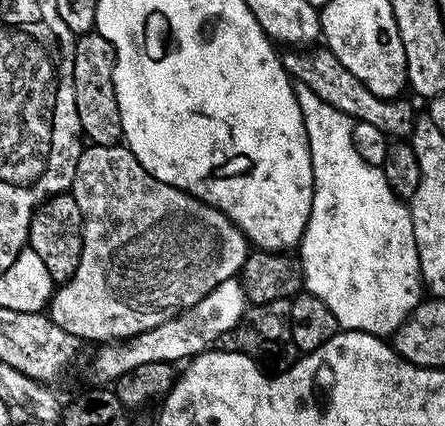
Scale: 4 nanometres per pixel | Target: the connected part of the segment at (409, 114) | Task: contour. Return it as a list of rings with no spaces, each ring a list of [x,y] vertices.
[[[316,46],[311,50],[288,50],[282,56],[284,68],[296,84],[305,84],[322,98],[322,102],[330,102],[336,110],[342,110],[342,114],[352,117],[356,122],[370,122],[370,126],[378,126],[389,138],[411,137],[412,128],[418,119],[418,112],[412,109],[412,104],[408,98],[397,98],[387,100],[378,98],[378,94],[370,94],[327,46]]]

